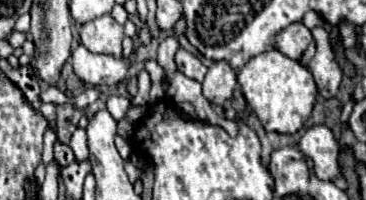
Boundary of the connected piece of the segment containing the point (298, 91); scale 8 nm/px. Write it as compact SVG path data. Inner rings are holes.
M277 49L265 51L263 55L257 55L249 63L245 63L237 73L237 83L249 109L257 115L265 131L275 133L299 131L309 119L313 103L317 99L317 87L309 69L299 65L295 59L289 59Z

